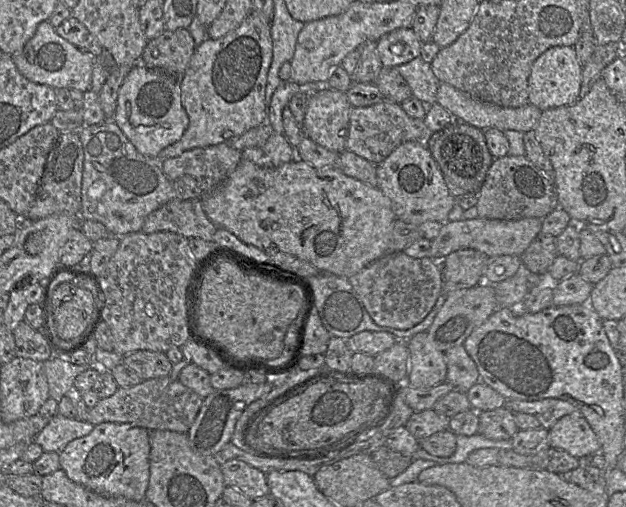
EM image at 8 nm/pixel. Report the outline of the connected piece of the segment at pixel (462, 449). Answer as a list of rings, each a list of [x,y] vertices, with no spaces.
[[[481,434],[472,436],[456,435],[456,449],[452,455],[438,457],[419,448],[418,452],[414,455],[414,458],[433,461],[437,464],[461,463],[466,460],[471,452],[482,448],[496,448],[499,450],[511,449],[511,440],[491,440]]]

